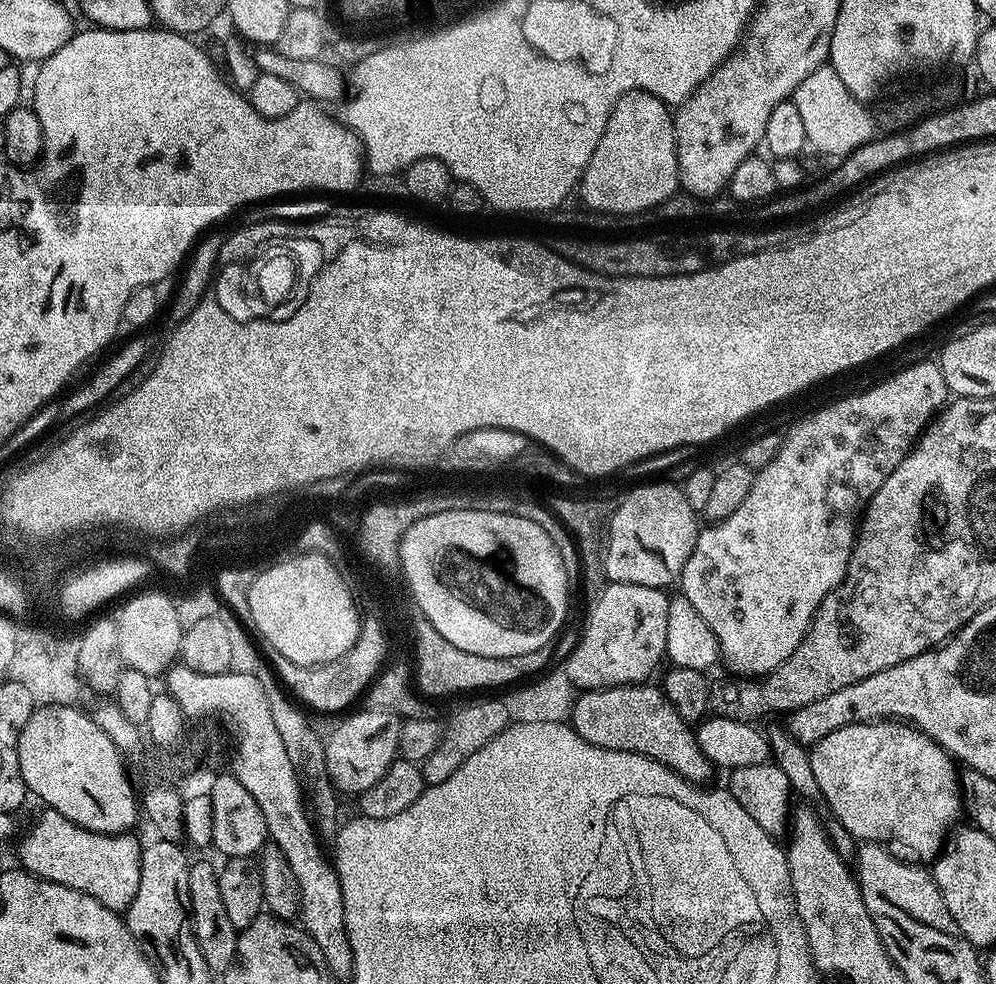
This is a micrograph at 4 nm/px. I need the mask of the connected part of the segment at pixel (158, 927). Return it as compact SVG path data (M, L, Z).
M152 838L149 844L145 843L140 849L140 877L138 878L138 894L134 894L134 902L138 902L140 898L148 904L142 904L142 910L150 910L150 918L144 916L140 922L134 920L136 924L152 924L150 930L152 932L132 932L138 934L138 938L142 938L142 942L146 940L148 945L148 934L154 940L158 955L164 952L172 952L174 959L182 960L182 956L190 956L195 958L199 954L198 942L194 938L194 930L192 929L192 911L190 910L190 878L188 877L188 865L190 856L180 849L181 845L174 840L161 840Z

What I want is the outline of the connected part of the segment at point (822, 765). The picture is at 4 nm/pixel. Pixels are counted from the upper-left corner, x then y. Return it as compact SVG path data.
M877 722L875 724L847 724L842 726L842 730L834 730L834 734L826 734L817 744L810 748L810 766L814 770L814 778L818 778L818 786L823 803L828 803L828 808L833 812L835 823L841 824L846 829L852 839L857 842L875 842L885 846L891 845L891 840L896 844L901 844L908 852L913 852L916 857L924 862L935 861L940 854L940 849L946 843L946 835L953 827L959 816L962 816L962 793L958 785L957 769L952 769L954 765L953 757L949 756L940 745L925 736L919 729L909 726L904 722Z

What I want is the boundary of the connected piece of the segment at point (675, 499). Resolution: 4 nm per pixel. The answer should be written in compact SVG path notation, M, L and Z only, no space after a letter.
M663 482L664 484L644 484L641 488L636 488L633 492L628 492L617 503L612 510L612 519L608 521L608 534L606 537L606 551L604 553L604 571L612 574L617 572L616 576L620 578L646 578L646 583L650 587L667 589L667 584L675 585L680 579L680 571L686 566L686 562L690 558L690 554L696 549L696 538L698 535L698 514L690 506L690 502L686 502L683 491L675 483Z

